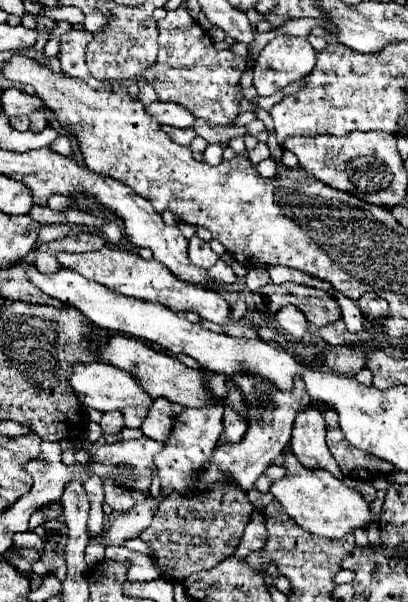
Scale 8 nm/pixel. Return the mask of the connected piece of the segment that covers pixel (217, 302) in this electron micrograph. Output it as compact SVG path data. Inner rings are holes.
M104 247L100 251L88 251L88 253L58 253L56 257L58 257L62 267L74 269L82 277L98 281L100 285L106 285L108 289L114 289L116 293L136 297L136 299L144 299L144 301L158 301L158 303L170 307L174 313L196 311L202 319L220 323L226 329L226 333L230 333L232 337L246 337L246 339L256 339L258 337L254 333L256 325L250 323L248 319L228 321L230 309L228 309L228 303L222 299L220 293L176 279L170 273L170 269L166 269L162 263L158 263L154 259L146 261L138 253L132 253L132 251L126 251L126 249L110 249L110 247Z

